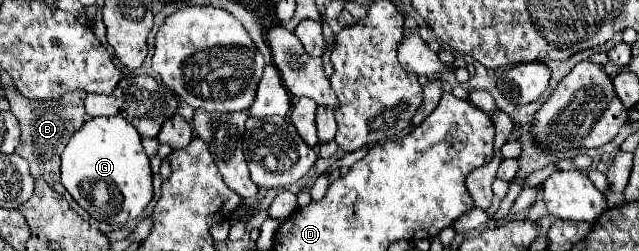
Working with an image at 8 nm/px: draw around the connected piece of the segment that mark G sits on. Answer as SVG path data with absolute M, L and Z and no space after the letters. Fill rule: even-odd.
M95 117L85 121L83 129L69 139L61 155L61 183L95 221L103 223L137 219L153 199L151 175L141 137L123 117Z

